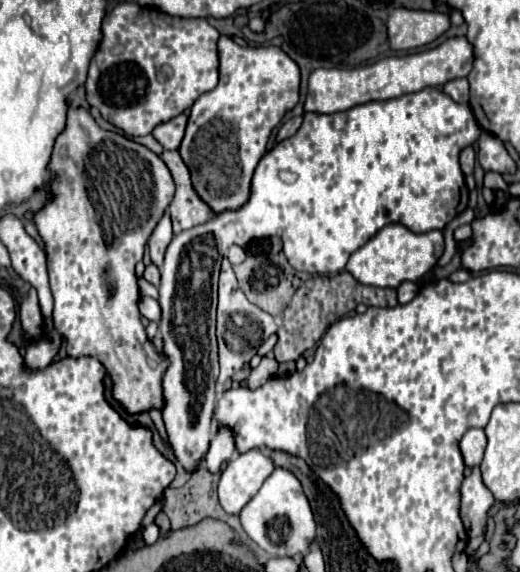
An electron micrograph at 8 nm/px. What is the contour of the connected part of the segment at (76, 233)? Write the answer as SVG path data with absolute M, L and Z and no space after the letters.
M67 101L67 125L65 129L57 135L55 139L55 147L53 147L53 153L51 153L51 161L47 165L47 171L49 171L49 179L43 187L47 187L51 199L39 209L33 213L33 223L37 227L37 233L41 235L43 243L45 243L45 251L47 251L47 269L49 269L49 283L51 283L51 293L53 293L53 299L55 299L55 307L53 307L53 327L55 331L65 337L67 341L67 353L73 355L73 357L81 357L81 355L91 355L91 357L97 357L109 377L113 379L113 397L125 407L125 411L129 413L139 413L139 411L149 411L151 407L163 407L163 395L161 395L161 377L165 373L165 365L163 365L163 371L159 371L159 361L161 361L161 355L155 351L155 347L151 345L151 341L147 339L145 335L145 327L141 325L141 315L139 315L139 309L137 309L137 303L139 303L139 287L137 287L137 277L135 277L135 265L139 259L143 259L143 249L145 249L145 243L151 235L151 231L155 229L155 223L159 223L159 219L163 217L165 209L169 207L171 203L171 195L175 191L175 185L173 185L173 179L171 179L171 173L167 171L165 163L153 153L153 151L147 151L147 147L131 141L129 137L121 135L121 133L115 133L115 131L105 131L101 129L95 119L91 117L91 113L83 107L75 107L71 101Z

